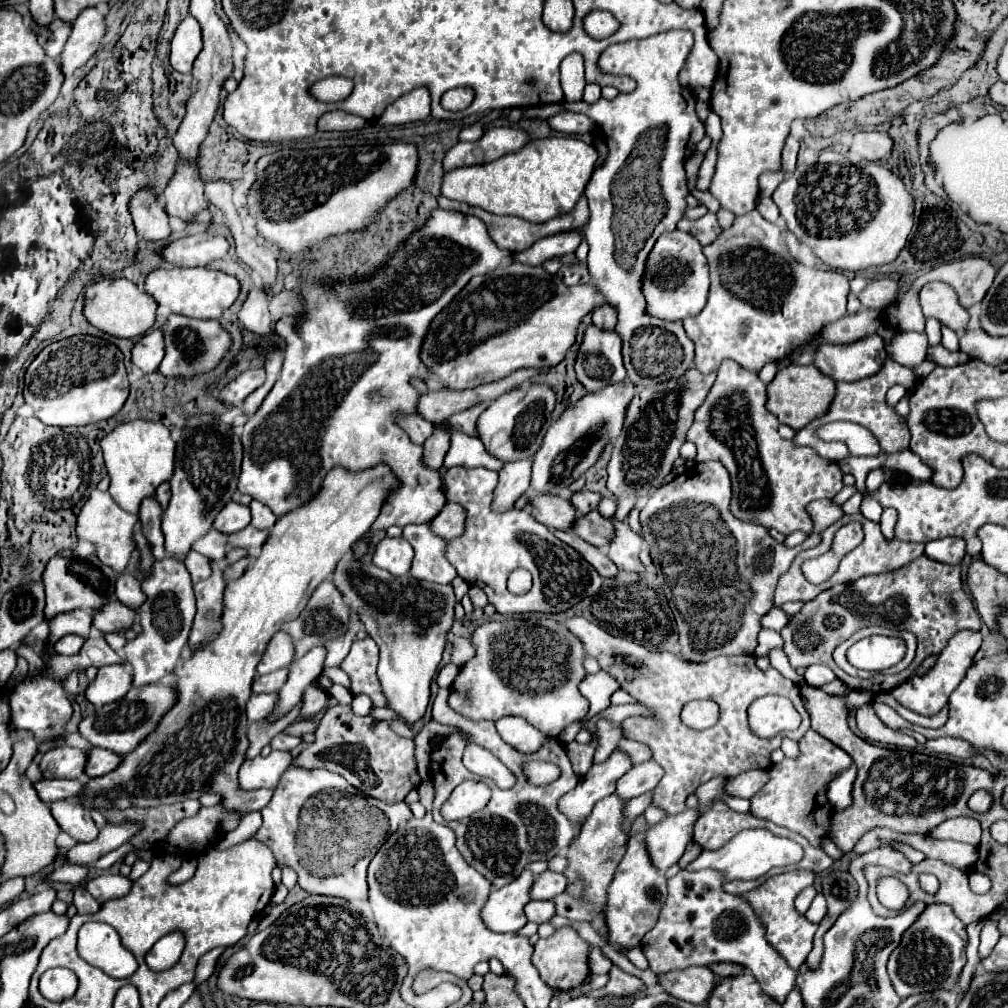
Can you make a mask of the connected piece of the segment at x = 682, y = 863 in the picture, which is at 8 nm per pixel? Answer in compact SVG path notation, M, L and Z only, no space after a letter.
M690 841L686 846L683 856L678 861L678 865L681 870L685 869L686 866L692 862L700 853L702 848L694 841Z

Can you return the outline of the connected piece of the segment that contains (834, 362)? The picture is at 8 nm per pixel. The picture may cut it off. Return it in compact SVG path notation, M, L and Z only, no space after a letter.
M878 335L854 343L824 343L814 353L814 367L834 381L858 381L880 371L886 355L878 355Z

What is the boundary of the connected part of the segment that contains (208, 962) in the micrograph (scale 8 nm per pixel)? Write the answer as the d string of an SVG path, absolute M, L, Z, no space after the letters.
M212 949L210 953L206 953L206 955L200 959L198 969L196 969L194 983L202 983L202 981L206 981L206 979L212 975L214 965L216 965L216 959L220 957L220 953L222 953L222 951L224 951L224 949Z

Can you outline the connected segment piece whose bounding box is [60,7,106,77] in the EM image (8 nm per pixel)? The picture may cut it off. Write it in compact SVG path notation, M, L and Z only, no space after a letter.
M96 7L84 9L82 15L72 23L72 27L72 35L60 57L66 77L72 75L78 67L86 65L86 61L102 47L102 39L106 35L104 15Z

